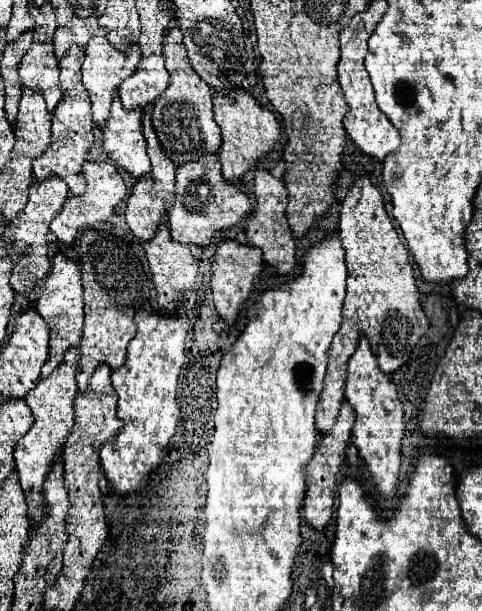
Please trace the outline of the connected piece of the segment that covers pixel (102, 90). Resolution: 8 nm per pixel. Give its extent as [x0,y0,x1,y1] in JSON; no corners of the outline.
[83,37,141,129]

